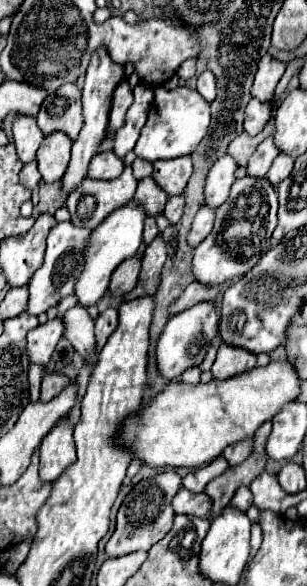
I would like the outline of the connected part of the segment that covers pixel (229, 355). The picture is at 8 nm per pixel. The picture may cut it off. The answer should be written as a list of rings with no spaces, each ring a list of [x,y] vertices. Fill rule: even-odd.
[[[221,344],[217,352],[217,360],[211,368],[211,374],[215,380],[227,380],[251,368],[255,368],[255,354],[251,354],[249,350],[239,350],[239,348]]]

